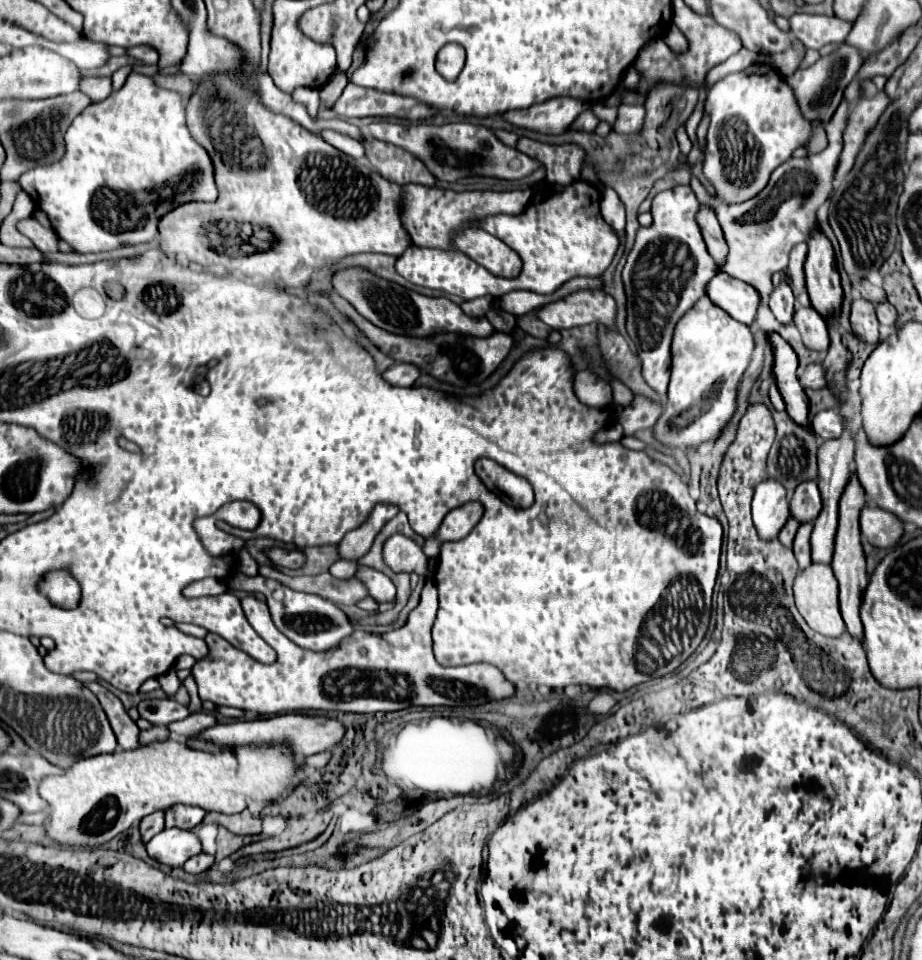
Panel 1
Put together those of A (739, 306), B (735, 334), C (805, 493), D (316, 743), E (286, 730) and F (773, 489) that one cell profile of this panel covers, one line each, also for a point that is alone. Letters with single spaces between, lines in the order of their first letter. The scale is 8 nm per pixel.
A
B
C
D E
F

